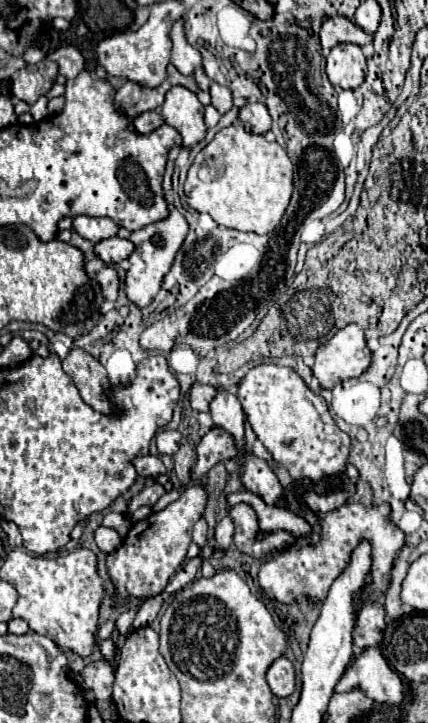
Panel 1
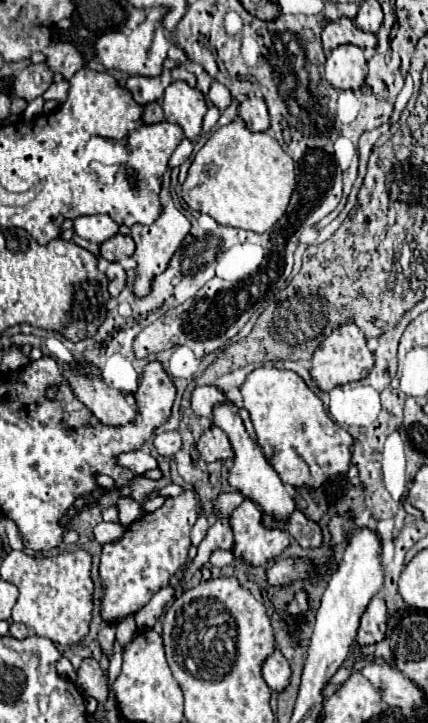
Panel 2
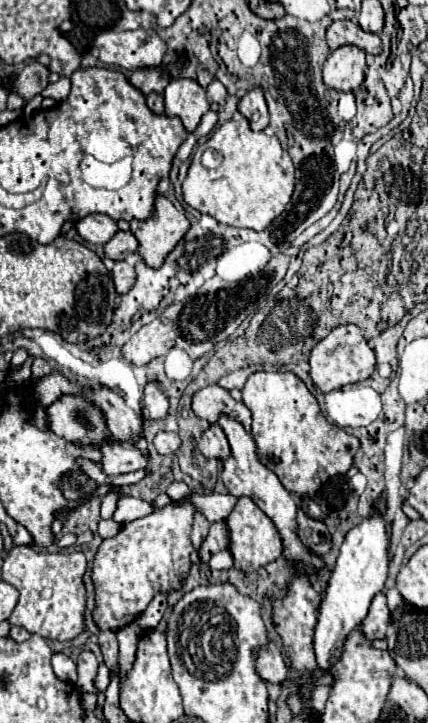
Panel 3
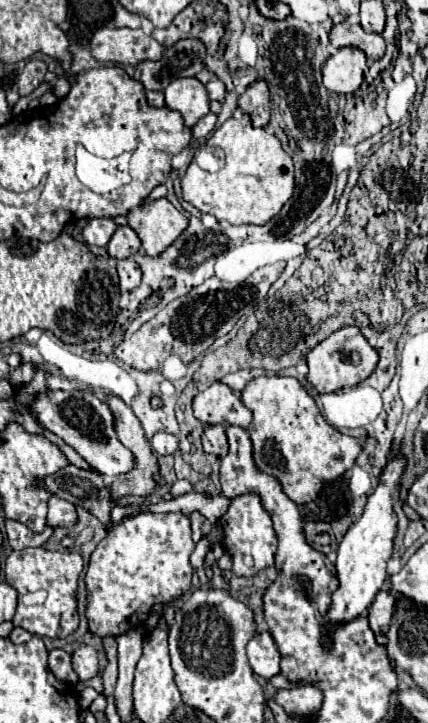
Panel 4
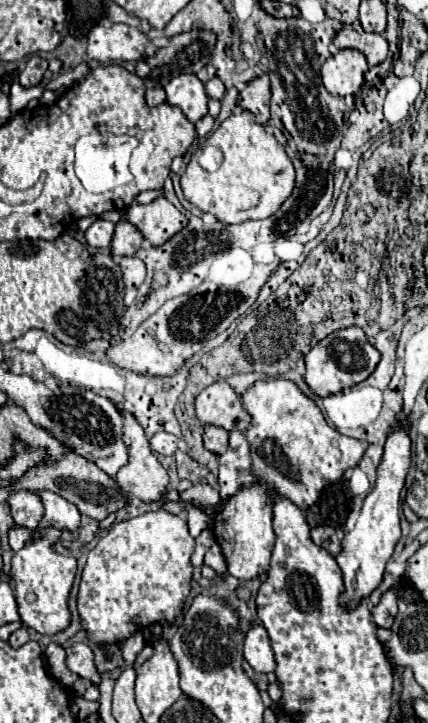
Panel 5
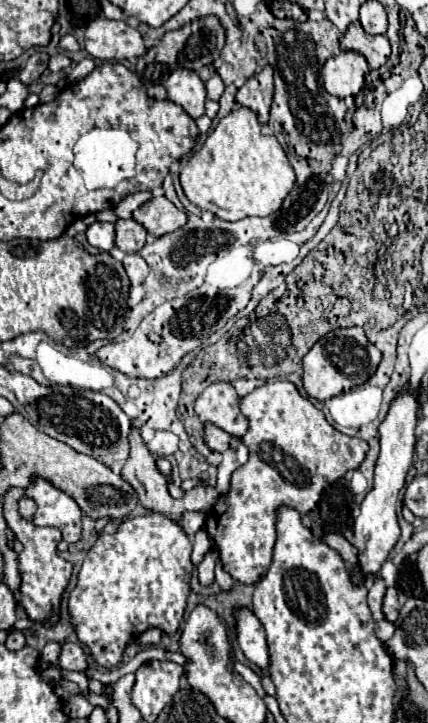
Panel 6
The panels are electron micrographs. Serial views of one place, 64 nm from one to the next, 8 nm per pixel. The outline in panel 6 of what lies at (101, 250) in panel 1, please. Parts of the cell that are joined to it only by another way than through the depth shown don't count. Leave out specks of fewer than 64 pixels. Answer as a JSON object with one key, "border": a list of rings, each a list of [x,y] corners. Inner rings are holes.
{"border":[[[118,220],[116,222],[116,246],[122,252],[138,252],[146,242],[146,230],[134,220]]]}

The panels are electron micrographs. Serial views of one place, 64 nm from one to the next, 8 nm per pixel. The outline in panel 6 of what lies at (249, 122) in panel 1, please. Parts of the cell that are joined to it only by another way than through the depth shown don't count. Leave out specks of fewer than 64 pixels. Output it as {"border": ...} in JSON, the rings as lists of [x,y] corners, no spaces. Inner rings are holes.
{"border":[[[266,66],[262,72],[258,72],[246,80],[246,84],[236,94],[236,102],[240,106],[246,106],[252,112],[256,112],[260,124],[266,124],[268,122],[268,110],[272,104],[272,92],[274,92],[272,68]]]}

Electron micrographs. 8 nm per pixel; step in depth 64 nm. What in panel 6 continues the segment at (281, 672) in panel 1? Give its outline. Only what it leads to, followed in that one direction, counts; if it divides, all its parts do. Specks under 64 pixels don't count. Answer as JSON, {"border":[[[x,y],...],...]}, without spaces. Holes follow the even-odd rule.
{"border":[[[238,610],[238,644],[244,652],[244,656],[258,668],[266,670],[270,660],[268,660],[268,642],[266,642],[266,632],[260,620],[250,610]]]}

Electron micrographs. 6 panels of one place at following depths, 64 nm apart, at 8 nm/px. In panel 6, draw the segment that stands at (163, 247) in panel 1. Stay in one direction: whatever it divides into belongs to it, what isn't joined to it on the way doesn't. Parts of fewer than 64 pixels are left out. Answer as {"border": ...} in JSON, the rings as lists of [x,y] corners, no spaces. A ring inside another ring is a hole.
{"border":[[[156,196],[134,210],[132,218],[146,228],[148,234],[160,238],[186,224],[186,214],[178,210],[166,196]]]}

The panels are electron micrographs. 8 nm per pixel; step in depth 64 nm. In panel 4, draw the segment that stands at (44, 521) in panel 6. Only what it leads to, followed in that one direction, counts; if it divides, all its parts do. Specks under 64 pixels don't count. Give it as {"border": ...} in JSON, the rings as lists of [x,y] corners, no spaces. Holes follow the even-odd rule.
{"border":[[[52,496],[48,502],[48,524],[50,526],[70,526],[76,520],[76,508],[74,504]]]}

